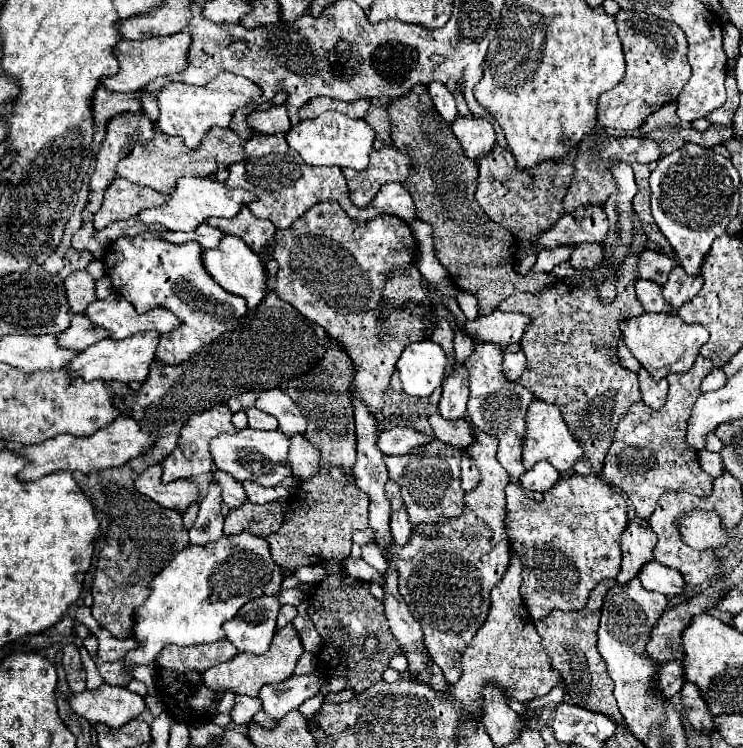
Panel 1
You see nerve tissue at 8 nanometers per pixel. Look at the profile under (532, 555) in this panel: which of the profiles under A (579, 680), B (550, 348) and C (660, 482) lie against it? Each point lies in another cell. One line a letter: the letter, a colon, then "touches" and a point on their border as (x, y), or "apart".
A: touches (561, 610)
B: touches (585, 474)
C: touches (606, 481)

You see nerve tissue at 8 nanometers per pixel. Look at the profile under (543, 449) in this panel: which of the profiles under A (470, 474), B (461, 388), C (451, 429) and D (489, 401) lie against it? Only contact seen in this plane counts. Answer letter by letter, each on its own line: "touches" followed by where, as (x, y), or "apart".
A: apart
B: apart
C: apart
D: touches (524, 434)

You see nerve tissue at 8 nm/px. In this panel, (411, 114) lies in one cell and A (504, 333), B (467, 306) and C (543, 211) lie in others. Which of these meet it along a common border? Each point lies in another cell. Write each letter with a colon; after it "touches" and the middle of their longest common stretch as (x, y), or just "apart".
A: touches (488, 314)
B: touches (473, 296)
C: touches (509, 232)

